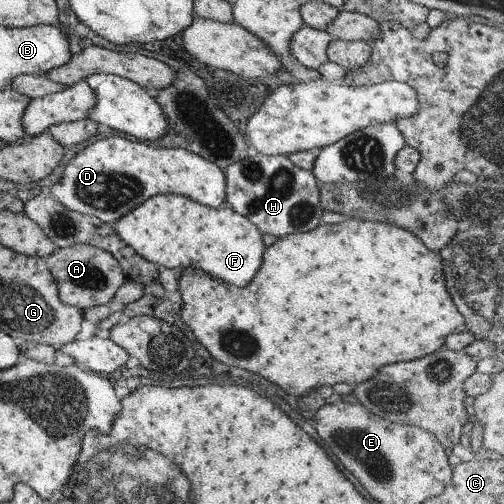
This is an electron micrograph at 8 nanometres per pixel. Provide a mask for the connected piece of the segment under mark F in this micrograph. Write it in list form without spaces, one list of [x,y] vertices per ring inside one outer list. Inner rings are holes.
[[[159,194],[139,204],[112,226],[119,239],[159,268],[179,272],[192,267],[228,284],[245,287],[262,266],[261,232],[247,217],[226,205],[212,208],[182,195]]]

